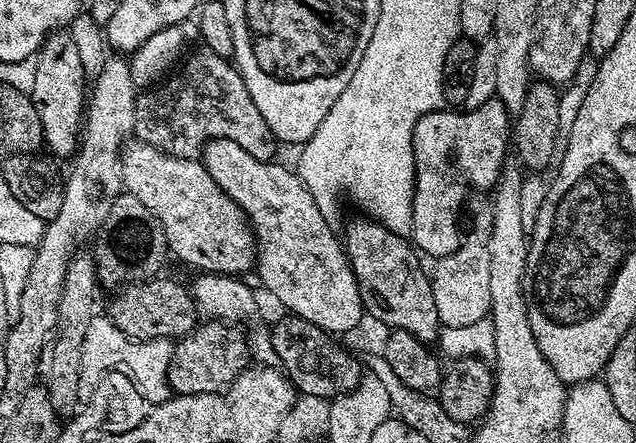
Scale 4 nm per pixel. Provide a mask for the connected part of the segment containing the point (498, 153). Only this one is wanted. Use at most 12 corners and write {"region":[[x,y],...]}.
{"region":[[498,98],[436,109],[413,129],[413,203],[443,195],[463,215],[509,159],[513,118]]}

